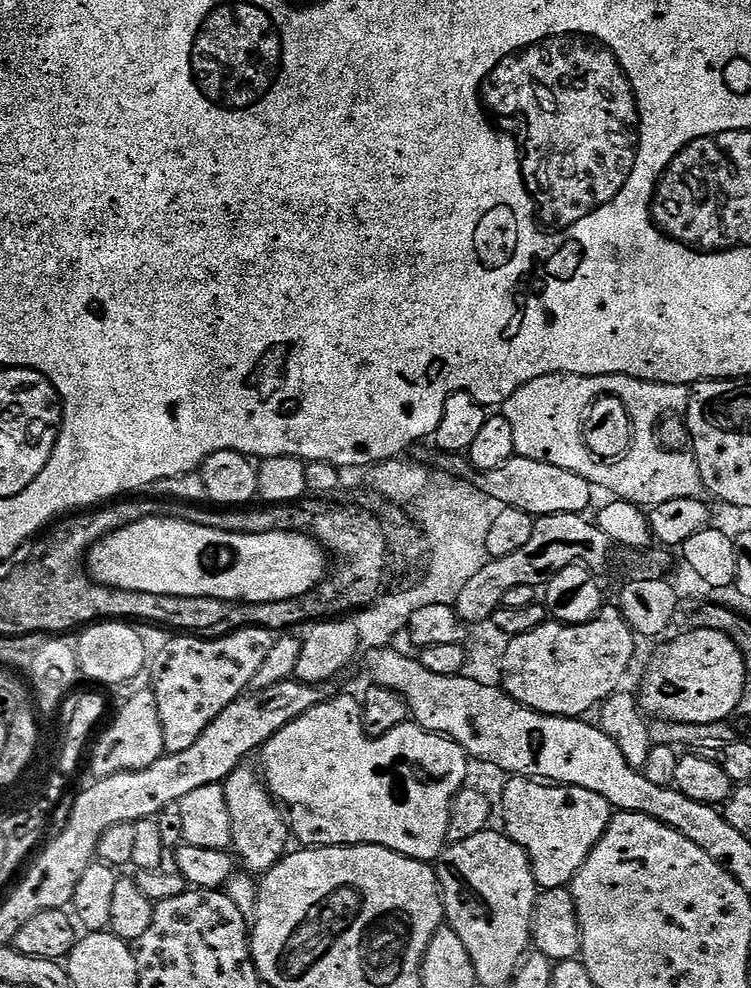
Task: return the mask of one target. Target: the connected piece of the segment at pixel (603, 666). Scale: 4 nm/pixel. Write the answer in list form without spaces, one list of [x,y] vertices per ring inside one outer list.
[[[605,607],[592,620],[584,624],[561,624],[546,622],[521,636],[509,639],[506,658],[504,659],[504,693],[514,698],[522,706],[547,716],[570,716],[584,718],[591,708],[599,709],[610,696],[615,696],[625,683],[624,675],[635,652],[637,635],[624,621],[619,607]]]

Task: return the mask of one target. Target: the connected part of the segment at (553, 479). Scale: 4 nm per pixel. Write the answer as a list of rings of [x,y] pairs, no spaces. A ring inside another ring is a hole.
[[[518,455],[512,456],[506,466],[498,466],[498,470],[476,472],[474,483],[479,490],[498,498],[504,507],[522,510],[534,518],[587,513],[587,508],[592,504],[592,492],[594,493],[594,485],[586,478],[574,474],[574,470],[562,470],[562,466],[550,466],[550,462],[534,462],[534,458]]]

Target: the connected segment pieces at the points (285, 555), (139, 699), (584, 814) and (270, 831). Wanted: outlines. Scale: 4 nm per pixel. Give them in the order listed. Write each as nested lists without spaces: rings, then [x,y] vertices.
[[[147,516],[102,538],[88,551],[88,575],[96,583],[105,584],[108,588],[121,588],[142,594],[218,598],[225,602],[245,600],[248,604],[275,606],[298,600],[307,592],[313,592],[319,588],[329,571],[330,562],[328,566],[329,557],[325,549],[320,547],[318,540],[313,540],[303,532],[231,532],[225,528],[195,524],[176,516]]]
[[[144,686],[120,708],[112,725],[100,736],[92,752],[92,772],[96,780],[110,778],[119,772],[137,772],[148,768],[165,755],[162,742],[162,722],[158,722],[158,706],[151,687]]]
[[[512,776],[503,785],[503,808],[503,831],[528,853],[532,873],[541,889],[571,885],[596,843],[604,837],[604,831],[608,829],[608,823],[612,821],[614,815],[612,805],[606,802],[606,798],[602,798],[602,794],[594,794],[594,790],[573,788],[571,784],[549,784],[526,776]]]
[[[249,766],[235,768],[224,781],[226,794],[226,810],[230,810],[230,826],[232,827],[231,851],[238,857],[242,868],[248,872],[263,874],[271,870],[277,862],[284,859],[289,851],[290,824],[277,803],[261,773]]]

